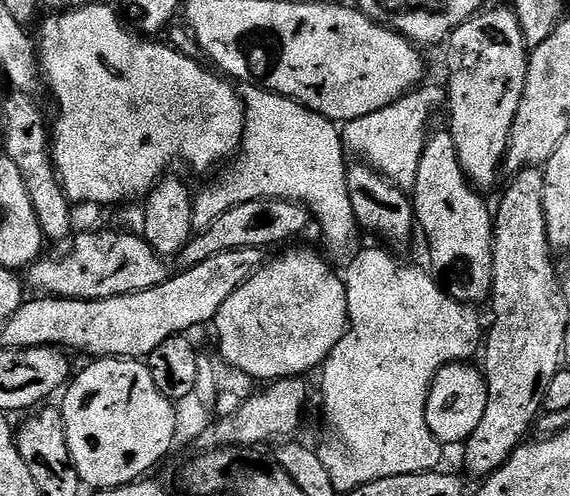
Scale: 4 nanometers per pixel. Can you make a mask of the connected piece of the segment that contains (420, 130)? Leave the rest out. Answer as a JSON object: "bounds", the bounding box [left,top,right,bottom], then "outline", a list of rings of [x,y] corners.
{"bounds":[341,83,449,190],"outline":[[[424,83],[413,92],[408,92],[397,102],[385,106],[385,110],[377,110],[373,114],[365,114],[365,118],[348,120],[342,125],[341,135],[348,153],[356,152],[358,159],[381,175],[386,176],[402,190],[415,187],[417,166],[421,166],[421,154],[429,135],[427,123],[431,115],[439,107],[448,103],[449,96],[435,84]]]}

